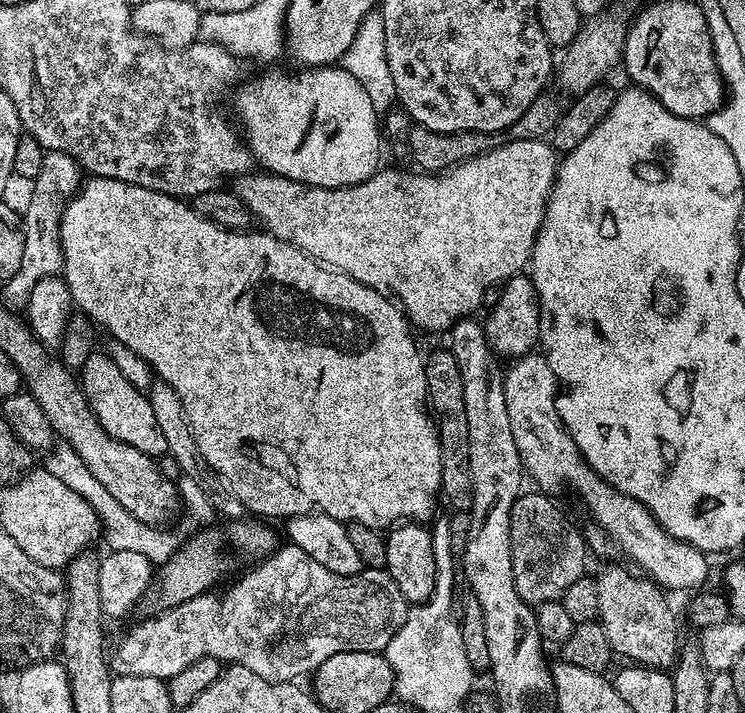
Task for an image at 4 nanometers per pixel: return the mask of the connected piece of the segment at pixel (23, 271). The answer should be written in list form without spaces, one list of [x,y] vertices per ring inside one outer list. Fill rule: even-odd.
[[[45,151],[42,170],[38,170],[35,180],[31,181],[32,197],[28,200],[28,209],[23,209],[24,241],[22,242],[22,266],[18,274],[3,281],[3,303],[13,310],[20,310],[28,303],[28,296],[34,286],[44,276],[56,276],[64,267],[62,242],[60,241],[60,219],[64,206],[80,191],[82,168],[73,156],[64,152]]]

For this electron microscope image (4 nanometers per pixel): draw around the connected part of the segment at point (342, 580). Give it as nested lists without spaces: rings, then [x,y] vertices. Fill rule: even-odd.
[[[285,543],[283,546],[277,547],[276,551],[272,553],[271,556],[261,559],[260,564],[257,566],[253,572],[248,572],[240,581],[232,582],[227,585],[227,588],[230,589],[230,594],[228,598],[221,598],[219,594],[216,594],[216,602],[228,602],[226,608],[222,604],[222,610],[226,610],[226,616],[218,618],[218,622],[210,622],[210,626],[206,626],[206,594],[199,596],[198,598],[190,598],[190,602],[182,602],[178,606],[173,608],[164,608],[161,611],[161,616],[156,616],[153,620],[144,620],[141,624],[136,624],[120,641],[116,644],[116,649],[111,649],[110,652],[110,668],[115,675],[118,676],[138,676],[140,678],[158,678],[159,680],[168,681],[171,676],[174,674],[180,673],[181,670],[186,670],[186,666],[190,666],[190,658],[192,658],[192,648],[194,646],[192,642],[200,642],[200,652],[202,650],[212,650],[216,654],[222,654],[222,662],[228,656],[232,658],[238,658],[238,662],[242,660],[246,670],[254,670],[254,674],[258,674],[258,678],[266,678],[270,682],[275,684],[287,684],[289,682],[299,681],[301,678],[299,676],[307,677],[309,674],[315,673],[316,667],[318,667],[322,662],[326,662],[326,658],[330,658],[330,654],[342,654],[343,652],[378,652],[383,653],[384,647],[388,645],[389,642],[394,638],[394,634],[402,626],[402,622],[408,617],[408,609],[410,607],[407,600],[404,599],[402,590],[398,590],[398,586],[393,582],[390,577],[388,577],[387,571],[376,570],[371,573],[372,580],[363,580],[363,575],[354,575],[354,576],[343,576],[342,574],[331,573],[330,570],[326,570],[325,566],[322,566],[321,563],[316,562],[314,558],[310,558],[309,554],[306,554],[305,550],[300,550],[298,546]],[[298,618],[314,618],[314,630],[304,630],[306,626],[306,620],[298,620]],[[284,630],[290,630],[290,640],[286,638],[280,638],[278,634],[284,634]]]

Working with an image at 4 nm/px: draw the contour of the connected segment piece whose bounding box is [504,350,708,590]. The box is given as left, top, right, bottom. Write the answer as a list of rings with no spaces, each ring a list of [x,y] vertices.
[[[533,350],[527,352],[525,356],[515,357],[509,364],[512,365],[509,368],[507,365],[504,372],[504,393],[506,394],[506,410],[510,414],[510,431],[514,434],[514,446],[518,446],[523,471],[527,475],[528,472],[532,475],[532,480],[536,483],[533,485],[544,490],[552,490],[548,488],[573,488],[580,495],[581,502],[588,507],[588,512],[592,515],[591,519],[608,535],[609,541],[615,547],[617,544],[637,564],[635,567],[653,584],[664,590],[669,590],[668,588],[699,589],[703,585],[700,583],[708,576],[708,556],[698,551],[694,546],[671,536],[652,517],[649,508],[643,508],[636,500],[622,494],[616,488],[610,487],[580,455],[578,446],[573,442],[572,436],[568,433],[563,422],[560,421],[559,414],[556,413],[558,381],[554,370],[550,370],[548,359],[539,351]]]

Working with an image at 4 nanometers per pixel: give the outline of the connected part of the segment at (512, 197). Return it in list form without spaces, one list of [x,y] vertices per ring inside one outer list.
[[[505,139],[499,146],[492,148],[486,154],[464,160],[461,164],[456,164],[452,168],[447,168],[444,172],[435,174],[425,174],[420,170],[399,172],[396,168],[384,166],[377,170],[373,176],[366,178],[366,182],[361,184],[351,184],[345,188],[323,188],[322,186],[303,184],[285,176],[278,176],[267,170],[260,170],[260,173],[257,171],[255,174],[245,174],[239,177],[235,181],[234,191],[236,195],[242,198],[244,205],[251,210],[253,217],[259,223],[261,220],[265,224],[261,225],[271,235],[277,236],[278,239],[284,240],[287,244],[293,244],[295,248],[300,248],[307,256],[320,261],[321,264],[334,268],[338,272],[345,272],[350,278],[370,286],[376,292],[381,292],[383,296],[395,298],[399,307],[406,310],[409,321],[417,329],[420,327],[425,328],[428,332],[447,333],[459,320],[476,314],[476,311],[480,308],[480,303],[484,300],[484,295],[488,292],[488,288],[494,287],[493,289],[495,289],[501,282],[511,280],[513,276],[523,273],[529,267],[536,235],[544,221],[544,212],[548,208],[548,195],[552,193],[552,184],[556,181],[557,167],[557,149],[547,139]]]

